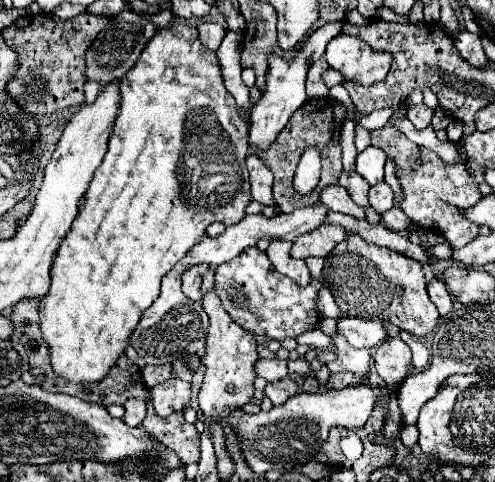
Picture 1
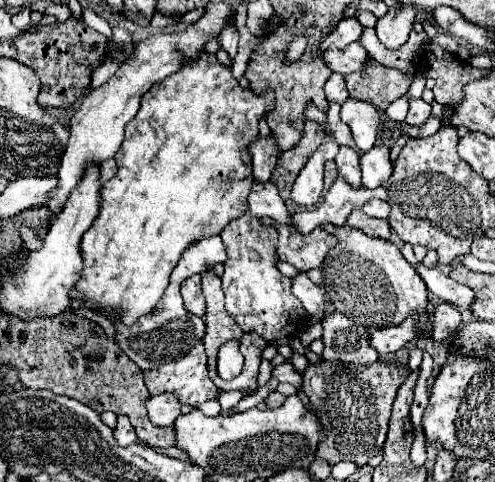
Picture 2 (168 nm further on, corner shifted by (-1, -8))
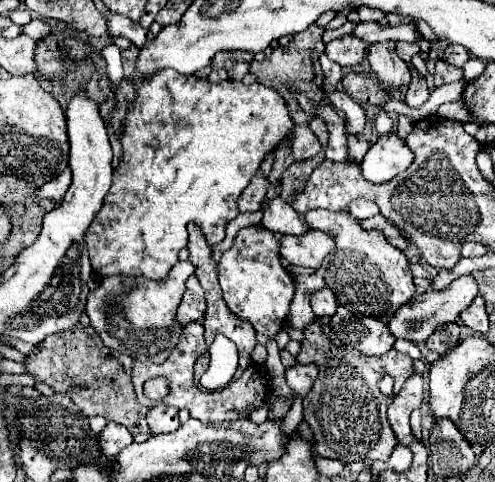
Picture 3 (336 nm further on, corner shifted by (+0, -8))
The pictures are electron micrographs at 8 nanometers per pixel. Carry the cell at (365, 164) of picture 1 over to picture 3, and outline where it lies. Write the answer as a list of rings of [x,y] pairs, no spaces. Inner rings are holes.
[[[397,134],[381,136],[361,160],[361,174],[369,182],[389,182],[413,162],[413,154]]]

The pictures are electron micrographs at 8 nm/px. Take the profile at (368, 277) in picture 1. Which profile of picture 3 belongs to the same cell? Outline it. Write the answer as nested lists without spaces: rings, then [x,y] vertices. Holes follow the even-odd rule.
[[[311,210],[305,218],[309,226],[317,226],[335,240],[335,250],[321,264],[321,274],[327,288],[337,296],[337,302],[349,308],[349,312],[355,312],[357,316],[389,318],[415,296],[409,260],[399,248],[393,248],[381,232],[363,230],[347,212]]]

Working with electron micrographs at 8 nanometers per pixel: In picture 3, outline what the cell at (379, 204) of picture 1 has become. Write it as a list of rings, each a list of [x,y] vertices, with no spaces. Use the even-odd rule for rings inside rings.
[[[353,200],[351,206],[349,206],[349,212],[361,220],[361,218],[369,218],[369,216],[375,216],[379,214],[379,208],[375,202],[369,202],[369,200]]]

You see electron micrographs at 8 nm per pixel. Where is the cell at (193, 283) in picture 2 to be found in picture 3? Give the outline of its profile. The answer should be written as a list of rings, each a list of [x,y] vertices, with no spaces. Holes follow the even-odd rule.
[[[191,276],[185,286],[187,286],[187,290],[185,290],[183,300],[179,304],[177,318],[183,324],[191,324],[191,322],[203,318],[203,314],[205,314],[205,294],[203,294],[203,288],[195,276]]]

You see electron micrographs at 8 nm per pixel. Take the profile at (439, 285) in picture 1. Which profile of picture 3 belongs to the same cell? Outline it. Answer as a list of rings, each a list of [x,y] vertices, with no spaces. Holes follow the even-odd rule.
[[[443,324],[441,328],[437,328],[437,332],[433,332],[433,336],[429,336],[427,340],[427,348],[431,352],[447,352],[451,346],[455,346],[459,342],[459,324]]]

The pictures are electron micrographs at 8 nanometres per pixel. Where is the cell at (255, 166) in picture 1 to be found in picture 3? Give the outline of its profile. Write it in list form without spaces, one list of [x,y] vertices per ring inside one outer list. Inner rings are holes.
[[[275,196],[273,200],[267,200],[261,208],[263,212],[263,226],[273,230],[275,234],[305,234],[309,226],[299,218],[299,214],[293,210],[291,204],[281,200],[281,196]]]

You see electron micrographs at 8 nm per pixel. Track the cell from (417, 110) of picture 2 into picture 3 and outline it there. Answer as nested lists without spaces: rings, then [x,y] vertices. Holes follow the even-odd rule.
[[[413,74],[411,84],[407,88],[407,104],[411,108],[419,108],[419,106],[423,106],[427,102],[427,98],[429,98],[429,90],[427,90],[425,80]]]

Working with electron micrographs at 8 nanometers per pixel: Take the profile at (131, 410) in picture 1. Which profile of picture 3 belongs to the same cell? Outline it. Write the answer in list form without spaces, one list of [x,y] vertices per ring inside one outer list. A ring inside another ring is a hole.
[[[109,422],[99,434],[99,446],[107,456],[117,456],[117,452],[121,452],[131,442],[133,442],[133,436],[129,434],[129,430],[125,430],[117,422]]]

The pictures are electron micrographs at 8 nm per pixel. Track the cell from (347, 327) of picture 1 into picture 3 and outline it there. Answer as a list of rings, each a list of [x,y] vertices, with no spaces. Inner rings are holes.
[[[461,276],[461,278],[453,280],[451,286],[447,286],[441,292],[425,292],[425,294],[413,296],[413,300],[409,304],[405,304],[403,308],[399,308],[395,312],[395,316],[389,320],[389,332],[395,338],[403,338],[403,340],[411,340],[411,342],[425,342],[437,326],[455,322],[459,318],[461,308],[467,308],[477,294],[479,294],[477,282],[471,276]]]

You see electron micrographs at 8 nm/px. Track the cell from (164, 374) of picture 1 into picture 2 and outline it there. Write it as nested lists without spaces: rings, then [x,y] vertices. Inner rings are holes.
[[[198,342],[196,346],[192,346],[184,356],[180,356],[178,360],[172,360],[172,362],[166,362],[154,370],[148,370],[144,372],[144,382],[148,386],[148,392],[150,396],[156,396],[156,394],[164,394],[164,392],[170,392],[174,396],[178,396],[180,404],[188,404],[188,406],[194,406],[198,408],[200,404],[208,402],[208,400],[216,400],[220,396],[220,388],[216,388],[210,378],[208,378],[208,370],[206,370],[206,352],[204,352],[204,344]]]

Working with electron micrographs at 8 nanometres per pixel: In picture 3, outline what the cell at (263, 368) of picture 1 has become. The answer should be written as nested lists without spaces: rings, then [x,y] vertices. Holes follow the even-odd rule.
[[[295,364],[295,366],[289,366],[287,372],[285,372],[285,378],[287,378],[287,384],[295,390],[297,396],[305,396],[311,386],[313,386],[313,380],[317,378],[317,368],[313,364]]]

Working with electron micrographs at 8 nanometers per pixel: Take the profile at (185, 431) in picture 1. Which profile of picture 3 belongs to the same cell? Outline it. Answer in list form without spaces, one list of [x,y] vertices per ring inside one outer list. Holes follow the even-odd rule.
[[[77,322],[69,332],[47,336],[41,344],[37,344],[37,352],[25,358],[23,366],[37,382],[45,382],[55,392],[71,396],[85,416],[103,416],[123,424],[133,436],[139,432],[151,436],[145,420],[147,408],[137,402],[131,382],[133,360],[117,350],[107,348],[91,324],[85,328],[81,322]]]

